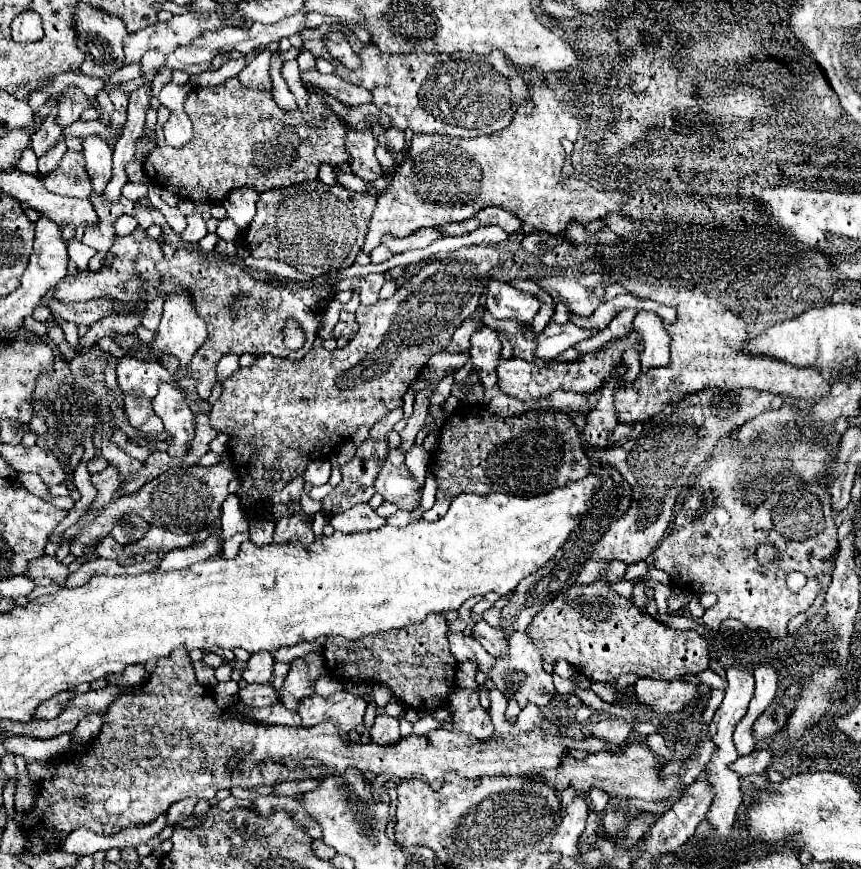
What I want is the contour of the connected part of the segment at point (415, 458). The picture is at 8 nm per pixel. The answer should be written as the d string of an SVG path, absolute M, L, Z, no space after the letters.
M413 445L405 455L405 465L421 481L421 485L425 483L425 467L427 467L427 463L429 463L429 453L423 449L423 445Z

